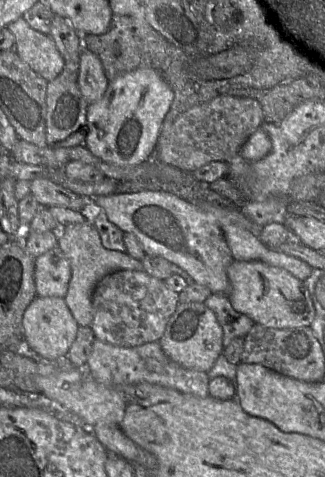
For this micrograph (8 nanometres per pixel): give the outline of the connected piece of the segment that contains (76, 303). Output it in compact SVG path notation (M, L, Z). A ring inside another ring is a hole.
M92 222L62 226L58 233L58 245L68 258L71 266L71 279L65 302L79 326L91 326L94 312L92 294L97 283L107 274L119 270L144 271L142 261L131 257L127 252L105 248L100 235Z

